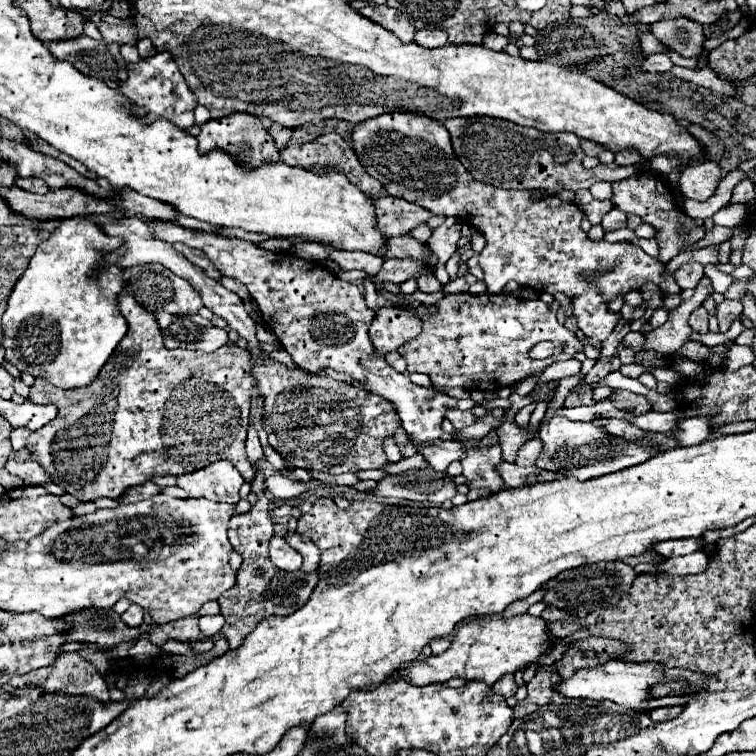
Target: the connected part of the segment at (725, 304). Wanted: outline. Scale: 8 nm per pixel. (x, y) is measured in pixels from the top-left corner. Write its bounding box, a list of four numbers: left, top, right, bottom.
[718,301,742,325]

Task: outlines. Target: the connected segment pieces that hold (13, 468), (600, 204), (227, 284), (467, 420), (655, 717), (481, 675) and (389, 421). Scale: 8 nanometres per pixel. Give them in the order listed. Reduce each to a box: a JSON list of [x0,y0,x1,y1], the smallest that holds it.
[[6,457,50,485],[582,201,614,225],[221,277,250,301],[446,411,476,429],[650,707,682,721],[398,613,550,687],[254,361,400,475]]

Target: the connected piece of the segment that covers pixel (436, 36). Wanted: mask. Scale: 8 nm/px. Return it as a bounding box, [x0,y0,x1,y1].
[416,29,446,49]

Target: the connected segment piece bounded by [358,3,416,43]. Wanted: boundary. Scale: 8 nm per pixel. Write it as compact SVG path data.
M370 3L362 9L358 9L358 13L364 15L366 19L370 19L370 21L382 25L384 29L392 31L404 43L414 43L414 31L416 29L412 27L412 23L408 23L408 19L400 11L396 11L392 7L386 7L386 5Z

